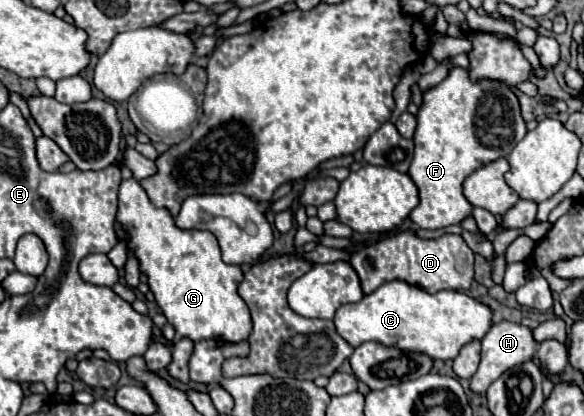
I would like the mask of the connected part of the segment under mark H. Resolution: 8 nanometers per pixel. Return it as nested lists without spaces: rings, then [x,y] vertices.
[[[501,321],[489,329],[489,333],[483,337],[483,351],[481,351],[481,363],[477,373],[471,377],[471,391],[473,393],[485,393],[487,387],[499,379],[505,371],[523,365],[535,357],[537,351],[537,341],[533,337],[533,331],[521,323],[511,323],[511,321]]]

